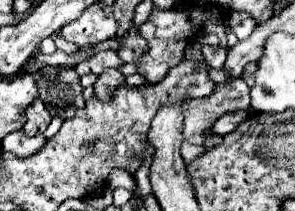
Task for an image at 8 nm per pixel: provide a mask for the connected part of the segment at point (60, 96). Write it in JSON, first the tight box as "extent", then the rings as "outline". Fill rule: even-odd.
{"extent":[38,67,84,119],"outline":[[[58,67],[40,69],[38,85],[40,85],[40,99],[50,115],[68,119],[78,109],[82,109],[84,103],[82,85],[74,69],[58,69]],[[54,69],[58,71],[56,75]]]}

